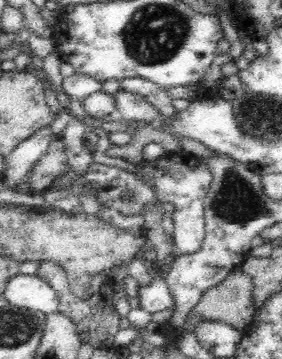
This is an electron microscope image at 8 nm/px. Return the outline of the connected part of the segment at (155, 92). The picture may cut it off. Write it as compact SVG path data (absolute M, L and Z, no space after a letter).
M140 77L124 78L120 81L120 88L136 95L143 95L164 117L170 120L175 120L179 112L172 106L173 99L170 93L152 81L140 79Z

